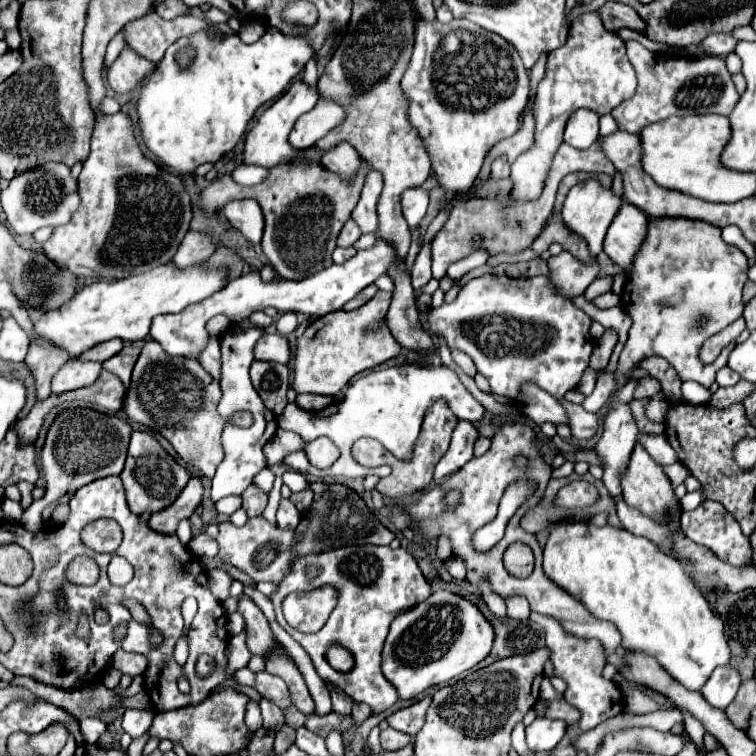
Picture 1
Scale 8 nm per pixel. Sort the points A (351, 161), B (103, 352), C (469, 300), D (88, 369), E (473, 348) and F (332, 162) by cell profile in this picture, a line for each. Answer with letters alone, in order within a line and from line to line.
A F
B
C E
D

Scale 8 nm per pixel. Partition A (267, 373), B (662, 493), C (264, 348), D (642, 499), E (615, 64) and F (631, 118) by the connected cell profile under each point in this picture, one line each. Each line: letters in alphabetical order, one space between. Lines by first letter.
A
B D
C
E
F

